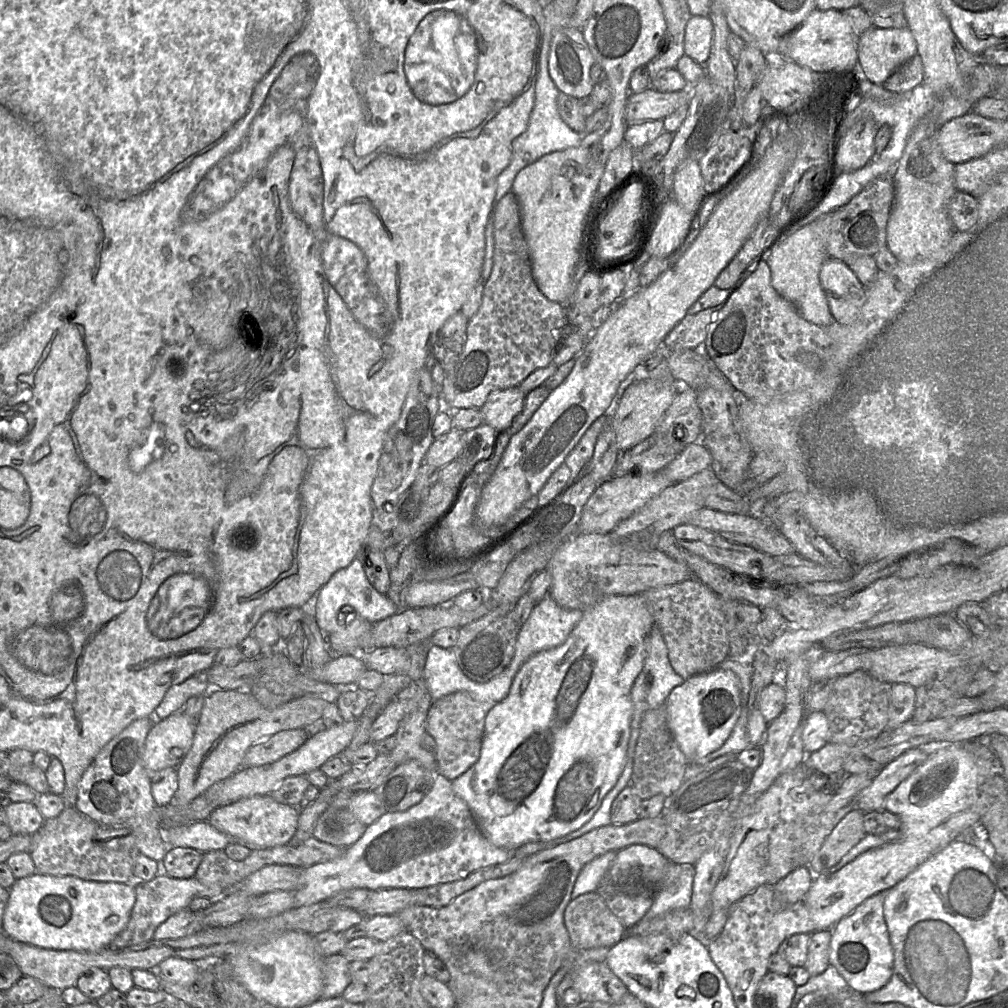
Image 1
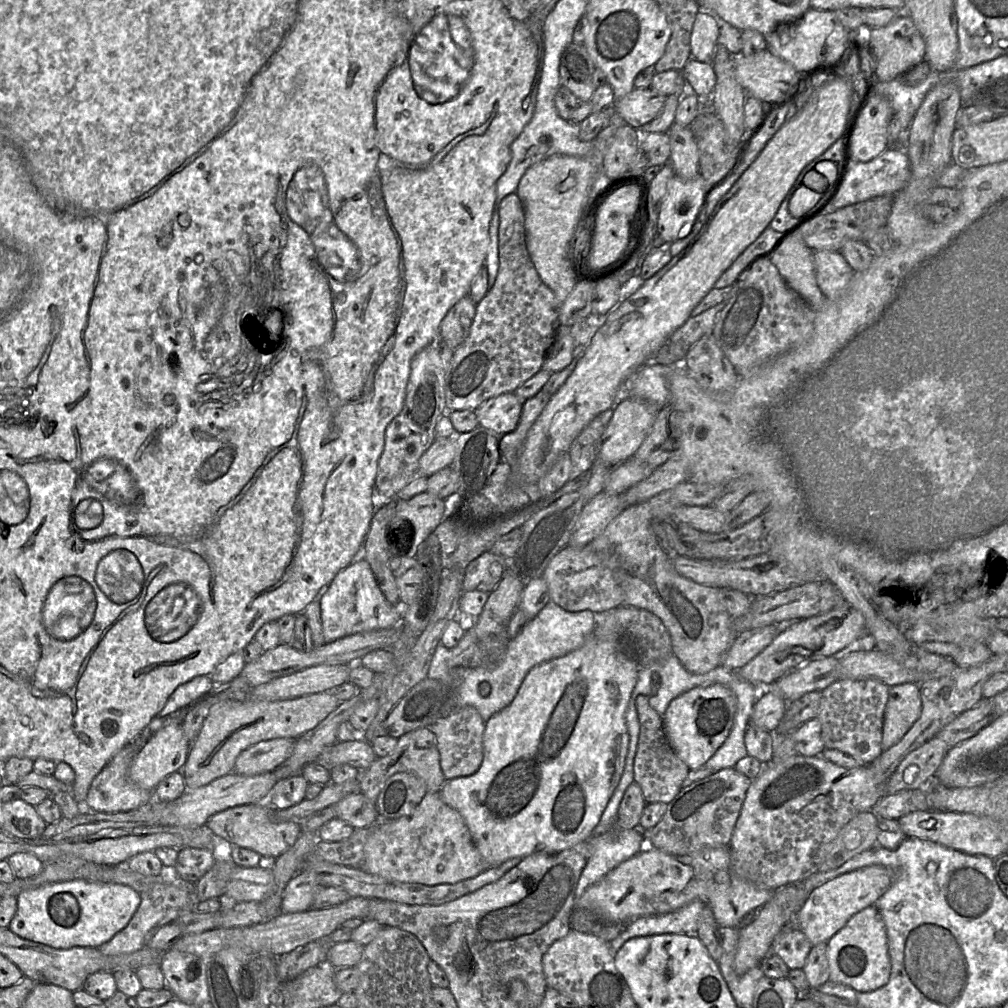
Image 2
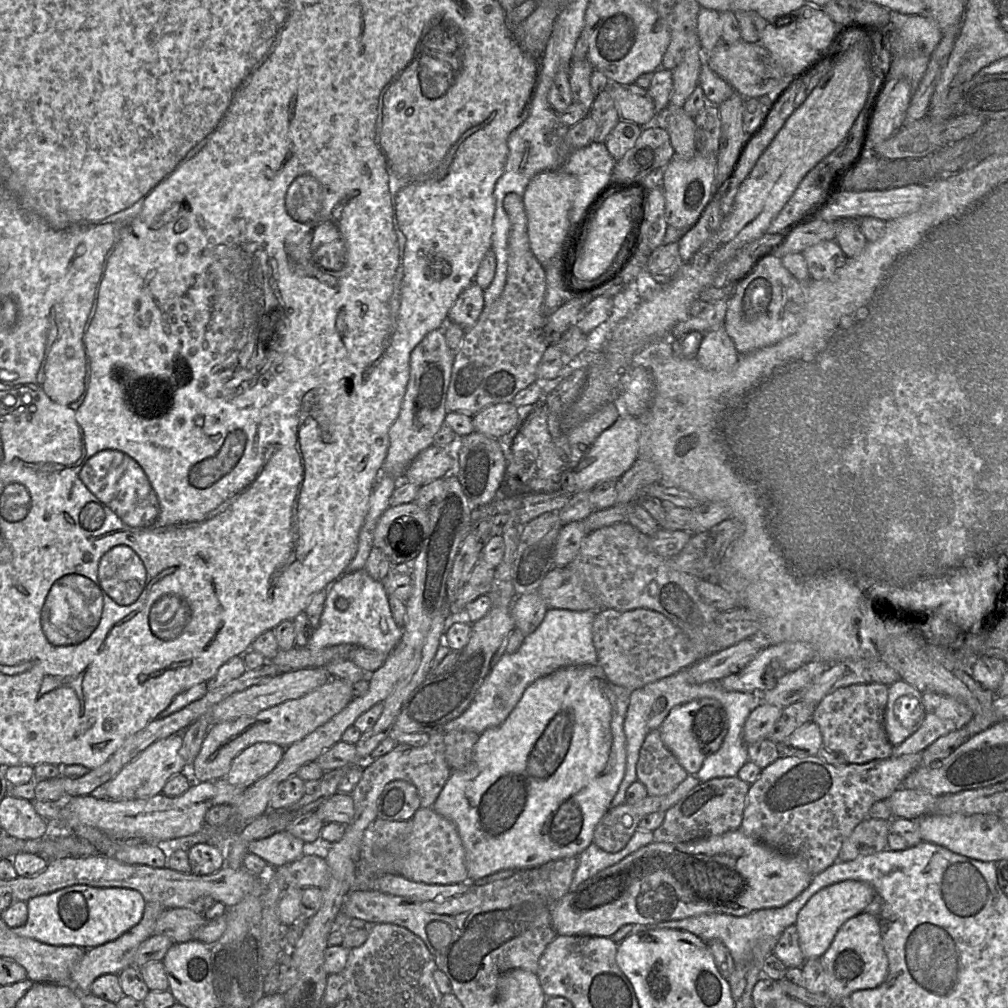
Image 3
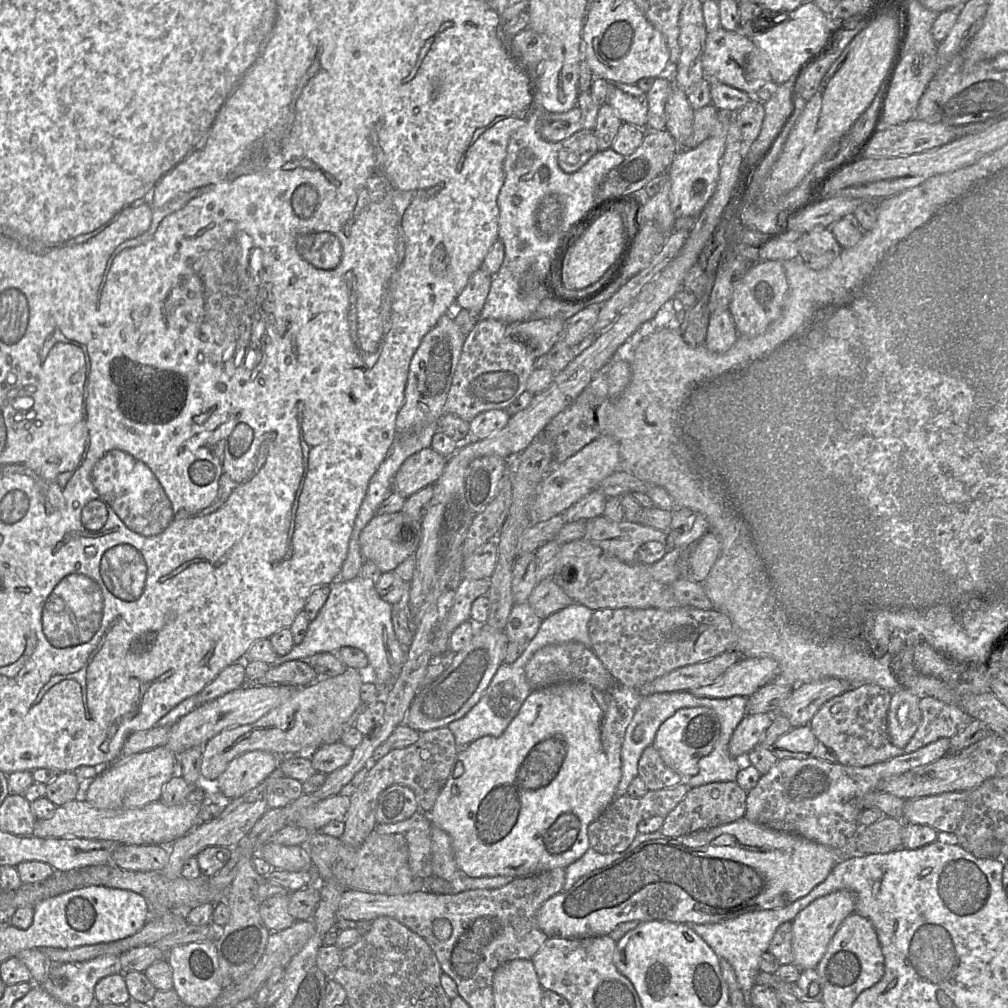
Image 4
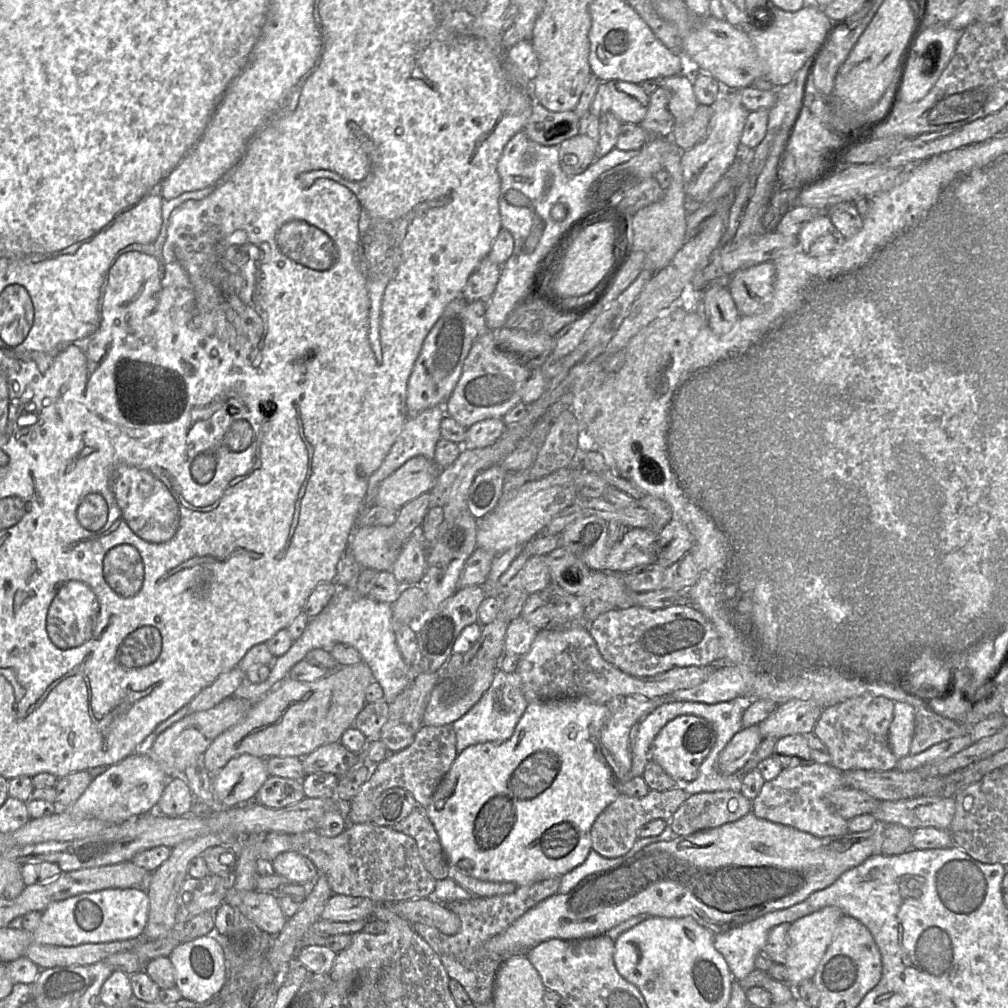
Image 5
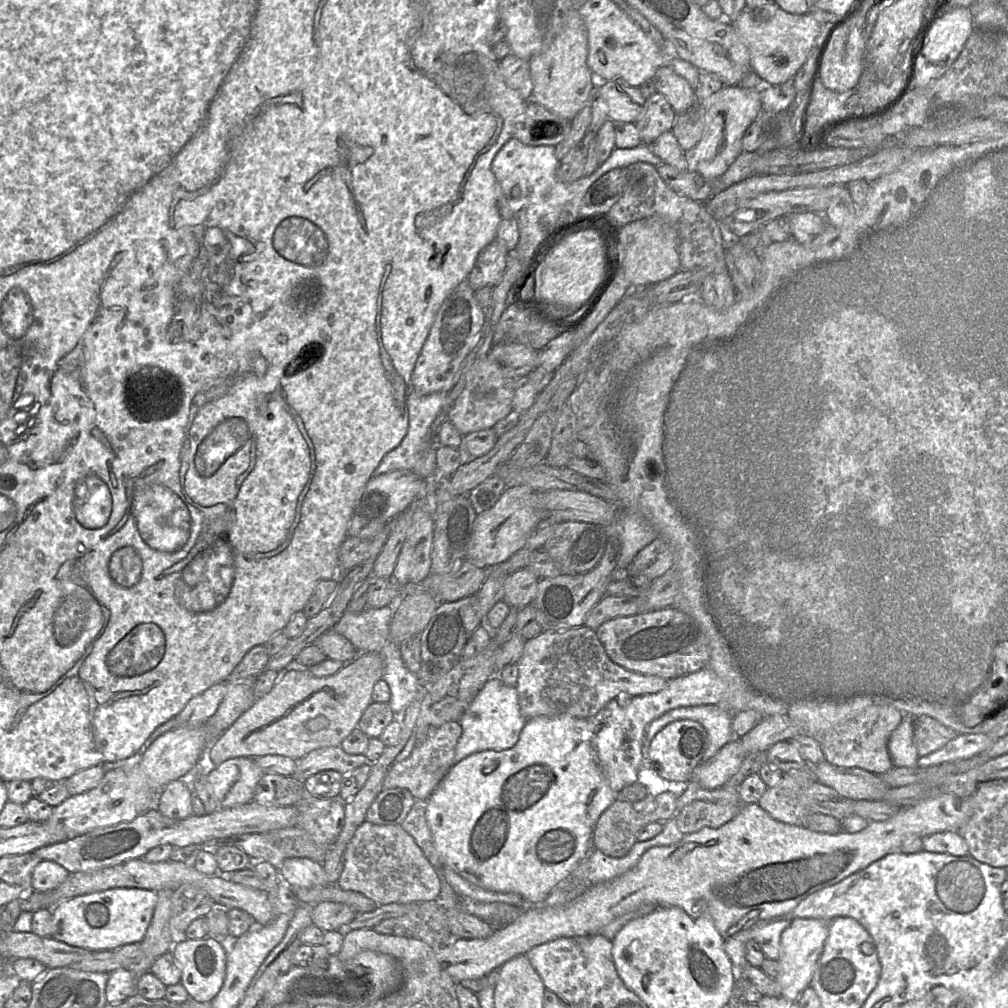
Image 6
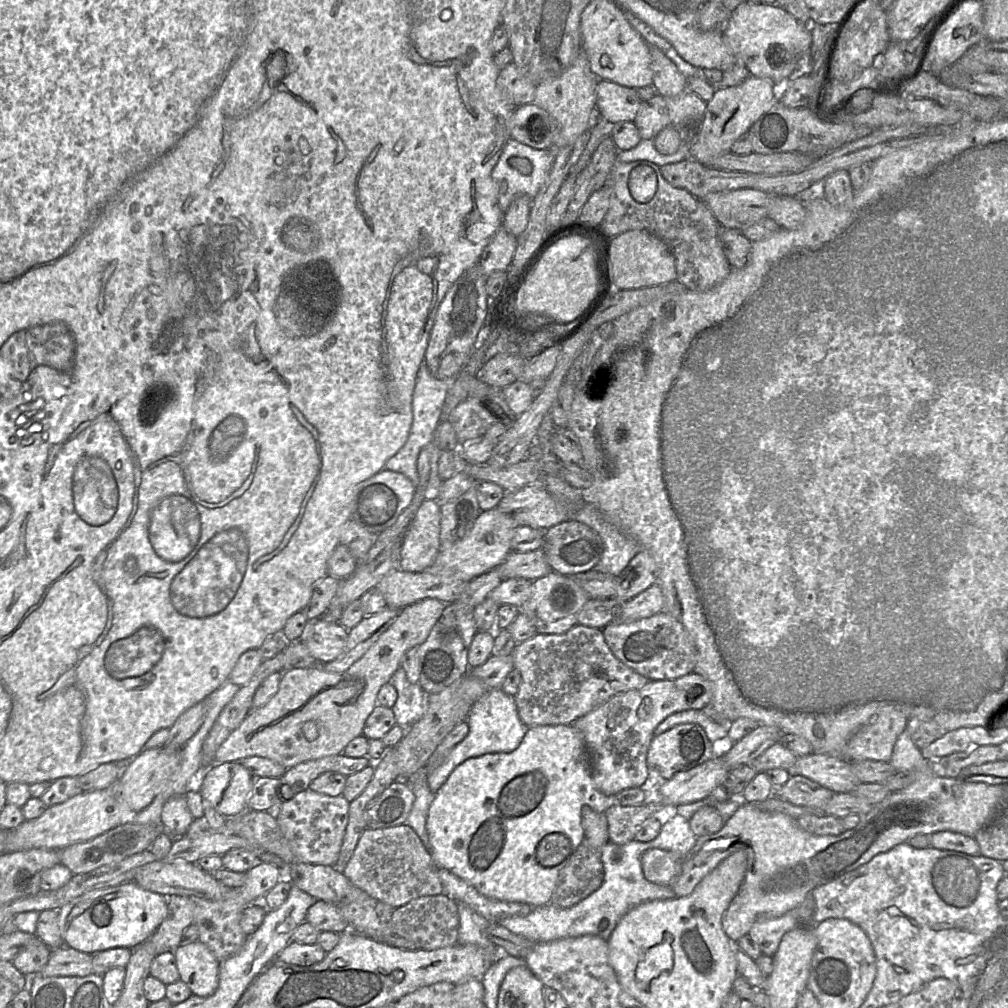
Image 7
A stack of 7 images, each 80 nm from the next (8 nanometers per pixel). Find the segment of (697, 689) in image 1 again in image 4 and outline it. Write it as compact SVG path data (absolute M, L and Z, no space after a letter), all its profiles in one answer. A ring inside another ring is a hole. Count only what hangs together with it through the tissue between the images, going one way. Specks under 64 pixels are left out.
M705 706L682 708L661 724L653 745L663 761L687 779L699 772L699 760L711 753L719 736L720 722L714 710Z

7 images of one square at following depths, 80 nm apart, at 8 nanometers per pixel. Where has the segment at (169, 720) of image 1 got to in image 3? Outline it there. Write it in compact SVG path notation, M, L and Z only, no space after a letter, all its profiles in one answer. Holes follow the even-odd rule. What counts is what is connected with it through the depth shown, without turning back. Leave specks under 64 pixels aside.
M182 733L173 734L154 742L125 765L114 778L93 790L91 795L98 799L121 802L146 799L161 794L169 778L177 773L186 772L186 764L181 756L181 747Z

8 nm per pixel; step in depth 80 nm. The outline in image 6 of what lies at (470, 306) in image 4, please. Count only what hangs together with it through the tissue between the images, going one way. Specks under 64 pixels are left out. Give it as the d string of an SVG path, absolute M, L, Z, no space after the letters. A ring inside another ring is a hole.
M496 239L479 254L467 281L473 291L495 287L507 267L509 251Z

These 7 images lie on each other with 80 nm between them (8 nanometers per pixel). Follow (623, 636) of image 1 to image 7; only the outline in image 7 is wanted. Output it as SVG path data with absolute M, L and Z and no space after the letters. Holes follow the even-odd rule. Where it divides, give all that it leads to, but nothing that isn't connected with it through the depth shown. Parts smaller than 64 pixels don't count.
M572 724L543 725L528 727L520 745L508 753L489 753L472 757L459 764L443 785L434 793L426 817L426 831L431 846L431 856L439 868L444 868L474 886L486 897L506 902L520 902L532 907L549 903L557 884L560 870L574 855L582 842L581 811L588 806L596 812L605 812L614 803L614 796L599 791L592 778L590 759L582 734Z

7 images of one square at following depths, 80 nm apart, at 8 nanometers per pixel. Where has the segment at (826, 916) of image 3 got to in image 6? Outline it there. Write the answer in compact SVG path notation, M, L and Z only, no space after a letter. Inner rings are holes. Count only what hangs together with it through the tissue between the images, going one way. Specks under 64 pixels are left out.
M795 918L782 932L780 940L780 971L774 978L781 988L781 997L798 1000L801 992L811 984L819 957L828 937L830 920Z

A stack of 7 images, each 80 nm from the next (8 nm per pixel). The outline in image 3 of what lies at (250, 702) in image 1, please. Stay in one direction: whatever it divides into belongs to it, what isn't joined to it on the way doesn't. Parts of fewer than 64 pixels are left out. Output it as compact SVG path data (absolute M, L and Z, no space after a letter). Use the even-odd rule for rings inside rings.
M331 678L306 695L270 707L255 716L212 724L203 740L199 754L188 769L188 774L194 782L208 782L224 778L234 758L246 748L263 742L287 748L328 722L352 699L352 683L339 678Z

